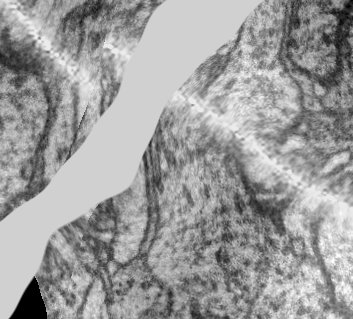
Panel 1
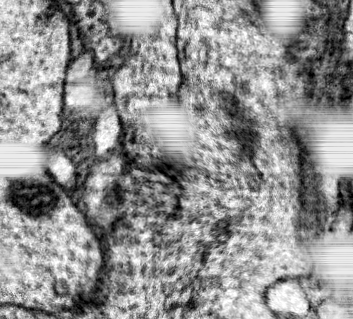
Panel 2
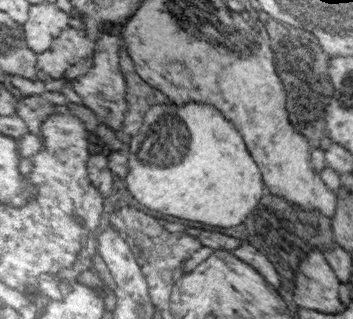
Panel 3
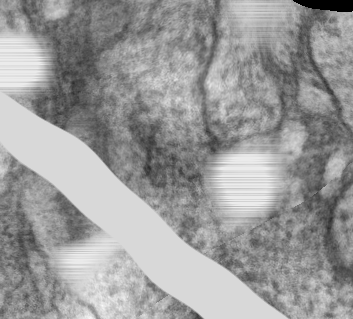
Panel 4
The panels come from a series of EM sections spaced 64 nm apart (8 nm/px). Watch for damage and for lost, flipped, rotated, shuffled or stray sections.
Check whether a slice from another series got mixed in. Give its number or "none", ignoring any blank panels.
3

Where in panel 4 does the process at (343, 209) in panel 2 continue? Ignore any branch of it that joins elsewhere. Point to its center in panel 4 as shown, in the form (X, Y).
(36, 259)

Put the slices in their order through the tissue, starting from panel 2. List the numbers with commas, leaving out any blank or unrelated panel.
2, 4, 1

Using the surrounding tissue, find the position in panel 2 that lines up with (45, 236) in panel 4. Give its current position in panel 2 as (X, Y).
(327, 198)

